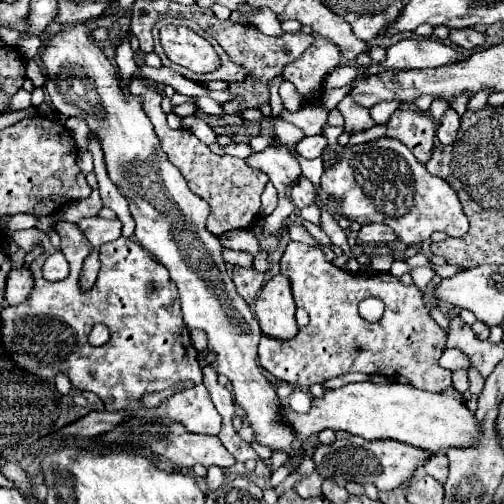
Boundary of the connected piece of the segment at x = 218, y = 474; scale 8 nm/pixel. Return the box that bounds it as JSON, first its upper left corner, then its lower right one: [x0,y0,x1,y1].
[206,466,224,494]

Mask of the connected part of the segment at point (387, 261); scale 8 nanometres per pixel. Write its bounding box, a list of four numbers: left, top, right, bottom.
[370,257,394,273]

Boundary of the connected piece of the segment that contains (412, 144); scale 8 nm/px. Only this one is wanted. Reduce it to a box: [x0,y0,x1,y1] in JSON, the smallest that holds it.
[388,109,436,163]

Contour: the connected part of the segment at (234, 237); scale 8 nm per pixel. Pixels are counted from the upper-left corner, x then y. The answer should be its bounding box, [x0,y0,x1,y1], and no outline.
[220,229,260,255]

